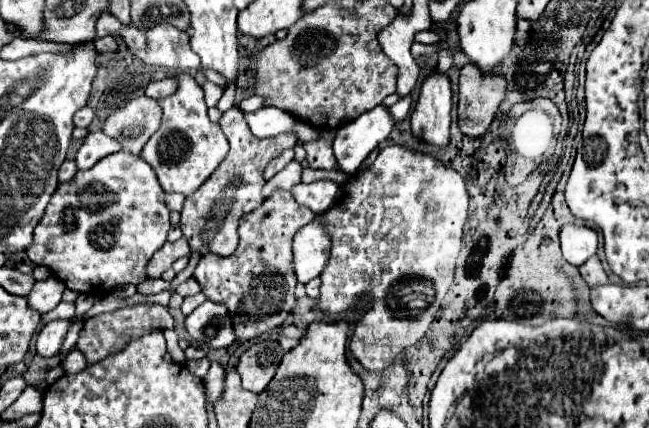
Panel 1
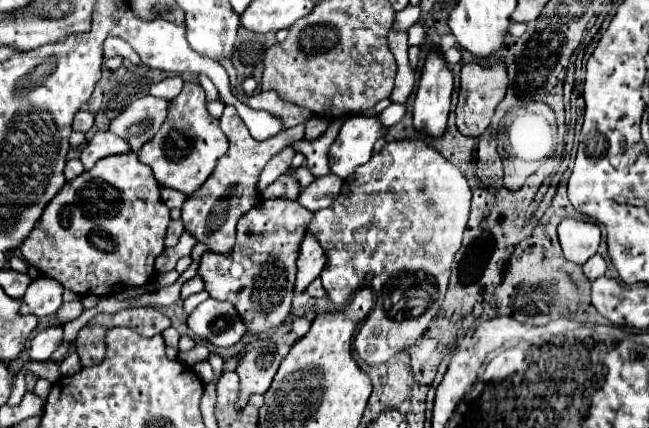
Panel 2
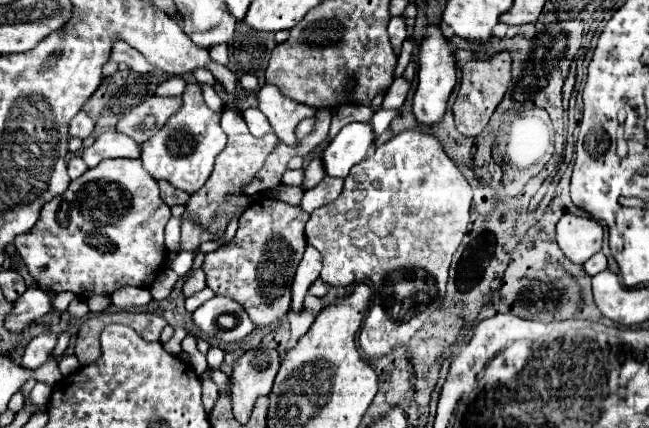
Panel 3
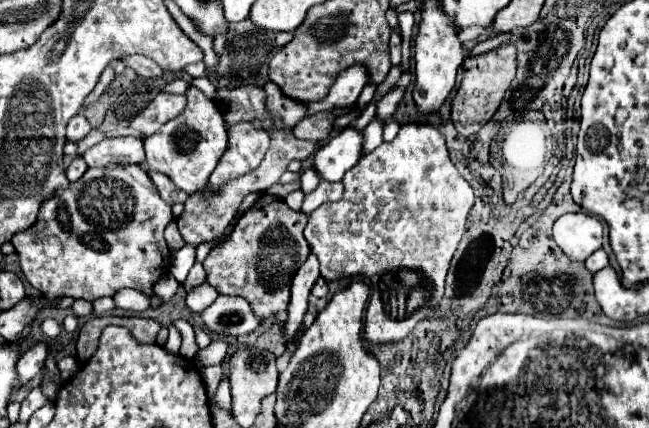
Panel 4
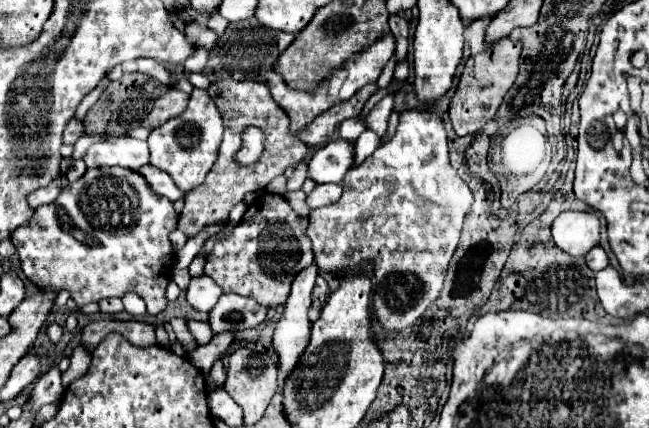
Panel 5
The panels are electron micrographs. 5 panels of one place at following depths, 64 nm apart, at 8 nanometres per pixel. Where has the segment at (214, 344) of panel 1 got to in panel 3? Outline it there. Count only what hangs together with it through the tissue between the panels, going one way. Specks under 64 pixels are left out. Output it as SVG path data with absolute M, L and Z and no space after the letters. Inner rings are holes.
M214 296L204 302L192 314L192 322L212 342L238 342L254 330L244 308L224 296Z

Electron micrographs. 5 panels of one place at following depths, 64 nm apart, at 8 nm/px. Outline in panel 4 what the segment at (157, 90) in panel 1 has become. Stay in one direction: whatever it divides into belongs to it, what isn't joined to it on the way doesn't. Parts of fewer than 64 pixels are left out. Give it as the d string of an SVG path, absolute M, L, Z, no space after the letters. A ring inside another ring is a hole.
M176 78L176 80L170 80L164 84L164 92L168 92L168 94L184 94L186 88L188 88L188 82L182 78Z

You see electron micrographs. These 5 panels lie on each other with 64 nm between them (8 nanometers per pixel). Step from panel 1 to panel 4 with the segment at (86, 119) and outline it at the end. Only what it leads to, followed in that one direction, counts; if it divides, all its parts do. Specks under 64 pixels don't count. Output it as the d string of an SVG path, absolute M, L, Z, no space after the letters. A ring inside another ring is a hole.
M76 114L76 116L68 122L66 138L72 140L72 142L78 142L78 140L82 140L90 130L92 130L92 126L90 126L90 122L86 120L86 116L84 116L84 114Z

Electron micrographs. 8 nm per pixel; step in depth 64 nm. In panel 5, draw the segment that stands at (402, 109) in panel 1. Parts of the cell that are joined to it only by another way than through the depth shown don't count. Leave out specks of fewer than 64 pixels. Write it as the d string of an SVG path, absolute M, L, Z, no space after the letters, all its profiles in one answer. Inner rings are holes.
M366 128L366 130L360 134L360 138L356 140L356 162L354 162L354 166L362 164L378 146L380 146L378 134L374 134L370 128Z

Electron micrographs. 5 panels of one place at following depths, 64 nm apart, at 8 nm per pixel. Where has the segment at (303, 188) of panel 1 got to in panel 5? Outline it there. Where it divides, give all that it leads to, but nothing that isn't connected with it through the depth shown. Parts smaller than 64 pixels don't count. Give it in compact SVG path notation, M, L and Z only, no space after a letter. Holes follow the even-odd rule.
M318 184L306 198L306 204L314 210L314 208L322 208L328 204L334 204L336 200L340 200L340 192L342 186L340 184Z

